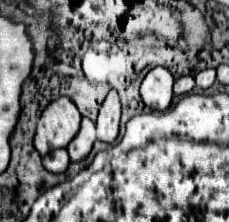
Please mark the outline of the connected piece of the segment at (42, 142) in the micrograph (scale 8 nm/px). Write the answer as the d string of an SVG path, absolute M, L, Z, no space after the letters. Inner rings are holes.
M69 98L53 100L41 114L35 134L35 148L41 156L51 154L57 148L67 148L77 136L81 114Z

